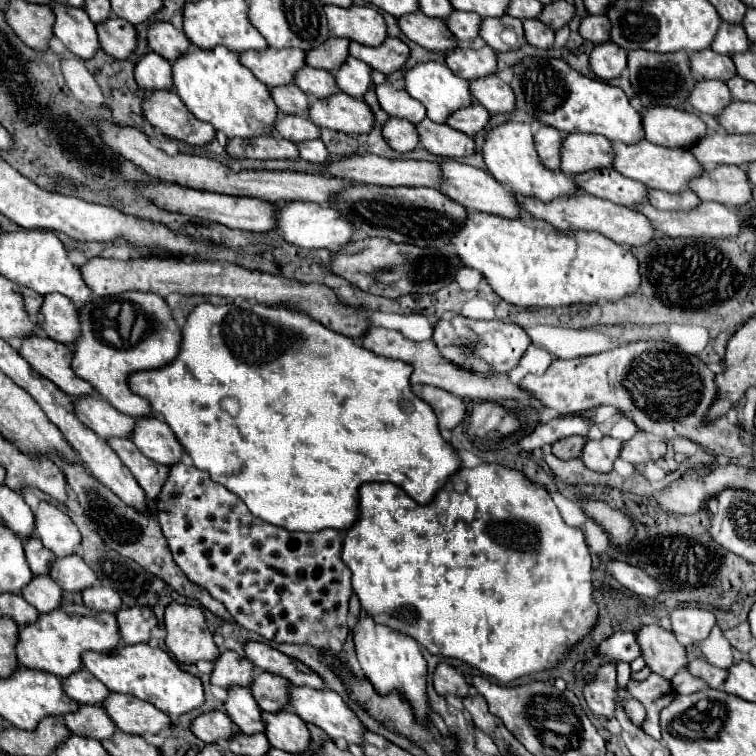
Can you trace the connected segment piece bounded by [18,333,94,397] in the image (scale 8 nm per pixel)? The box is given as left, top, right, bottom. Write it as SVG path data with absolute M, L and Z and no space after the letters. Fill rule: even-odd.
M32 333L28 337L22 337L22 345L20 345L18 353L28 361L28 365L34 371L38 371L42 377L50 379L64 393L68 393L72 397L94 393L94 389L88 381L82 381L74 375L74 371L70 367L72 349L68 345L56 343L50 337Z

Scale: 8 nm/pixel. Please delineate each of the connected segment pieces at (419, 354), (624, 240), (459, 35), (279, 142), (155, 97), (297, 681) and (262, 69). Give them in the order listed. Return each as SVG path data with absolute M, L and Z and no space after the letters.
M370 327L362 337L360 337L360 345L372 353L378 353L382 357L388 359L398 359L404 361L408 365L414 367L410 383L426 383L426 385L434 385L438 389L446 389L448 393L454 393L458 397L468 397L472 401L496 401L502 397L508 399L520 399L520 397L528 397L526 391L522 391L518 385L514 385L510 381L508 375L494 375L494 377L484 377L478 373L470 373L464 369L458 369L456 365L450 365L446 359L440 357L436 345L432 341L410 341L406 337L402 337L398 331L390 331L390 329L382 329L382 327Z
M580 193L576 197L560 197L560 199L554 199L550 203L542 203L542 201L528 197L528 199L522 199L522 207L530 215L552 223L556 229L562 229L562 231L598 231L604 237L612 239L614 243L626 245L626 247L646 245L646 241L660 237L660 233L650 225L650 219L646 219L644 213L638 213L636 209L630 209L630 207L614 205L612 201L606 201L606 199L588 195L588 193Z
M454 11L448 17L448 27L454 33L456 39L466 41L466 39L476 39L480 35L480 23L482 19L476 13L466 13L466 11Z
M256 137L256 139L230 139L226 145L228 155L234 159L298 159L298 147L286 139Z
M174 91L148 93L144 101L144 115L148 123L166 137L190 145L206 145L216 137L216 129L210 123L198 121Z
M250 641L250 643L244 645L244 651L246 651L246 657L258 669L274 673L278 677L284 677L292 685L306 685L306 687L312 687L312 689L326 689L326 683L322 681L322 677L318 673L314 673L302 661L280 653L278 649L270 647L268 643Z
M266 49L240 53L240 61L268 87L294 83L298 69L306 67L302 49Z

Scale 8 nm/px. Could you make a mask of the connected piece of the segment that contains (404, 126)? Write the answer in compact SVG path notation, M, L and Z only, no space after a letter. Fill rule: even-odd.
M390 117L388 123L384 125L382 133L384 133L384 139L388 141L388 145L398 153L408 153L418 147L418 131L406 119Z

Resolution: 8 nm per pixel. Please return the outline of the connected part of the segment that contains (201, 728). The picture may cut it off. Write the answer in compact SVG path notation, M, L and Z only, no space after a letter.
M212 711L196 717L192 721L192 731L206 745L212 745L216 741L228 741L230 735L238 733L236 725L230 721L230 717L224 711Z

